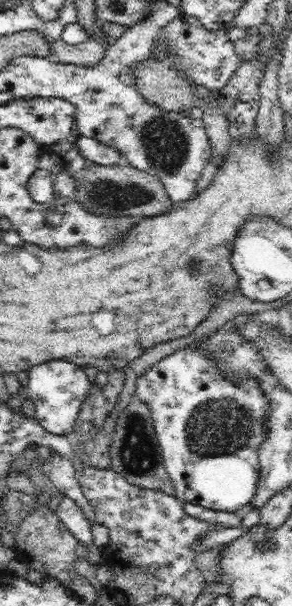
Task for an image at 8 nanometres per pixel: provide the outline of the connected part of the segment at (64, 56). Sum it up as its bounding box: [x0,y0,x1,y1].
[51,38,107,66]

